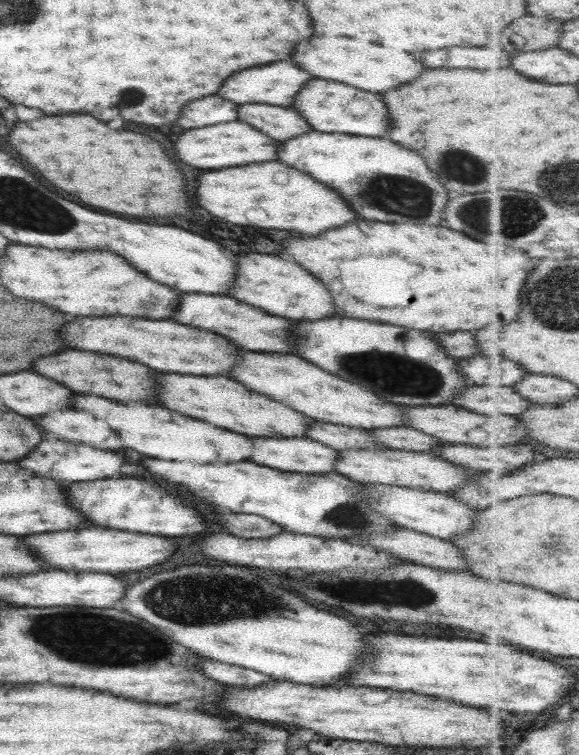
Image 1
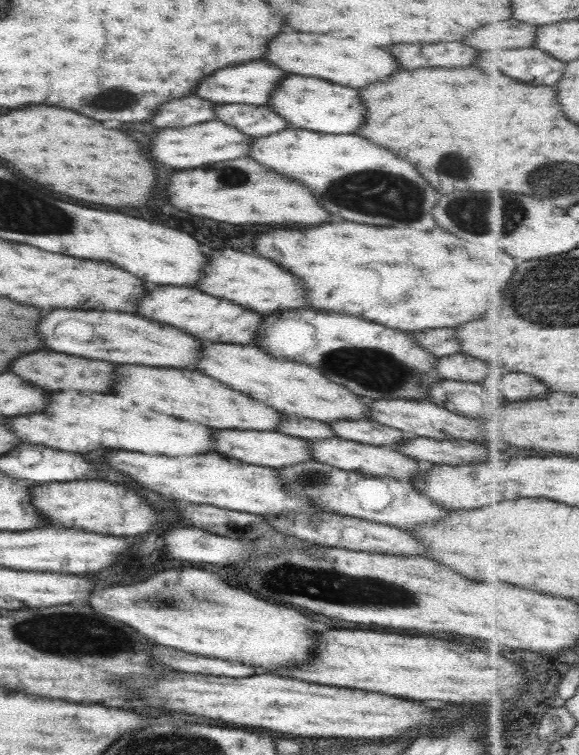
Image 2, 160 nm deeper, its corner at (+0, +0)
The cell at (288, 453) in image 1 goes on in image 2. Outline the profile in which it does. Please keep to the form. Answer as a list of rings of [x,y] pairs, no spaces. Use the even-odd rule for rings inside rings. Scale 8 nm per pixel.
[[[215,430],[213,432],[213,450],[227,458],[239,460],[245,464],[280,469],[284,466],[311,460],[308,441],[281,434],[275,430]]]

